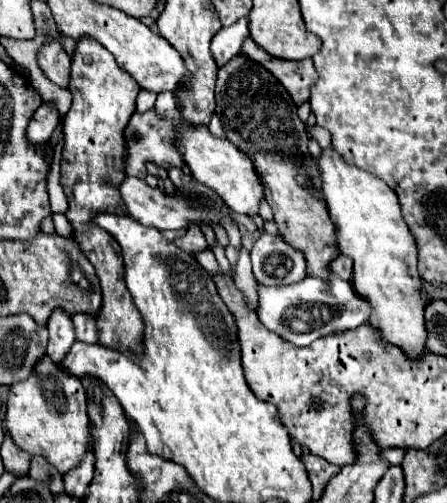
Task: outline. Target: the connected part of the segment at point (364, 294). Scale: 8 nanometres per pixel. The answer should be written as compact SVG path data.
M331 147L323 149L317 165L323 177L329 215L335 223L339 251L355 261L353 289L361 299L371 303L367 325L379 331L387 343L411 355L411 359L423 357L427 351L423 311L429 301L417 271L417 243L401 215L401 203L395 191L377 175L347 165Z

